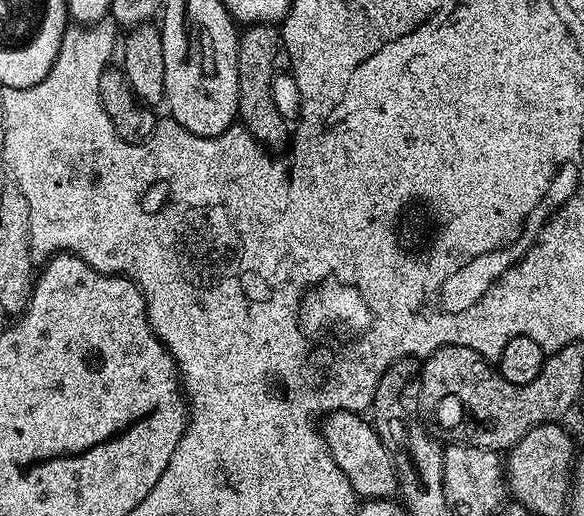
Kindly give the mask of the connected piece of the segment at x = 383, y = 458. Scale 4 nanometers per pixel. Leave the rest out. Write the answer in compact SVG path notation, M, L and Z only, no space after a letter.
M335 411L324 423L324 434L336 465L340 465L342 472L348 477L350 490L355 496L362 495L363 500L388 499L398 491L398 470L394 467L394 457L386 448L386 443L375 433L369 422L362 420L363 416L356 411Z

